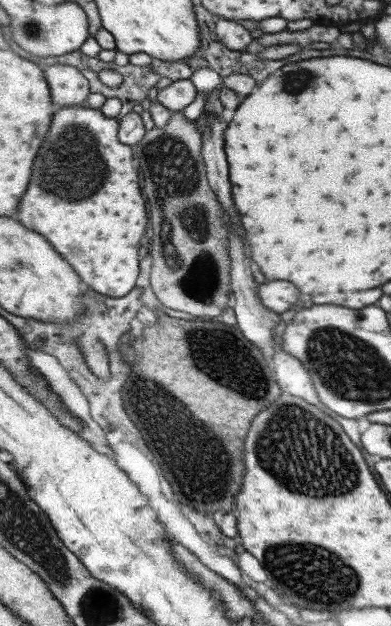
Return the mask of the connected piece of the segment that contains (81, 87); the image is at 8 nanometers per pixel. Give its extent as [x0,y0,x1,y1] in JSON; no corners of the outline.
[44,65,91,106]

